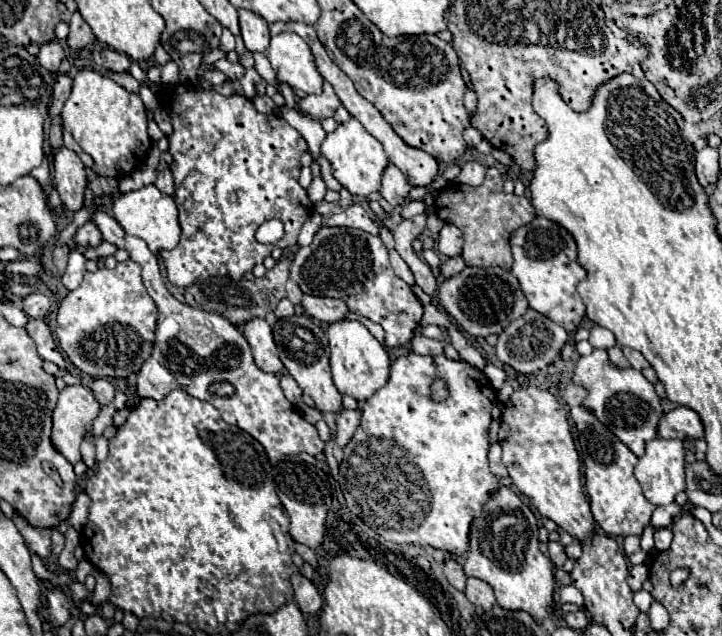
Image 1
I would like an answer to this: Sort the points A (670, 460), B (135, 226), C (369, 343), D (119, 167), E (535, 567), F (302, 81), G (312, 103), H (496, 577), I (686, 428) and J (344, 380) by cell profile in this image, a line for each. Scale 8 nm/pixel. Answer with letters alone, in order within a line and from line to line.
A
B
C J
D
E H
F
G
I

